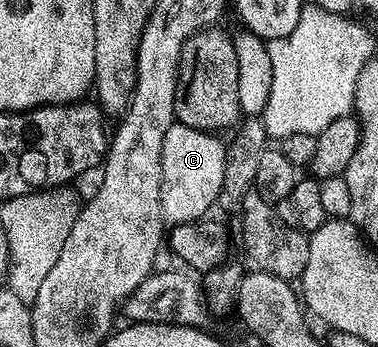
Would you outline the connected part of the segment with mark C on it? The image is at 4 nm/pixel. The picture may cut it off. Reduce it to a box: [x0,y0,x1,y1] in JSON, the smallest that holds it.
[160,124,227,225]

